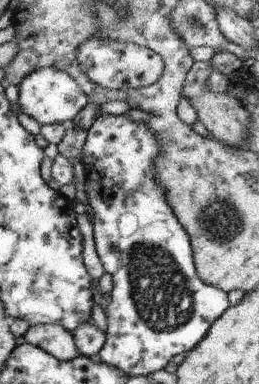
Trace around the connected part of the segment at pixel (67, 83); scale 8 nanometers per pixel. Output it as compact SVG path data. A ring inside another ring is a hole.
M55 67L38 68L26 76L19 85L18 103L26 115L42 124L70 124L84 109L87 94L69 73Z

